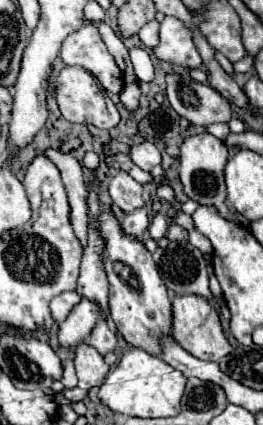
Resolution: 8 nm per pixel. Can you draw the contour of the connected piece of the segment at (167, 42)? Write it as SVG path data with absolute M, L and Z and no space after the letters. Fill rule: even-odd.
M165 17L161 21L161 41L153 49L153 55L161 61L171 61L189 69L201 67L201 55L191 39L191 29L177 17Z

